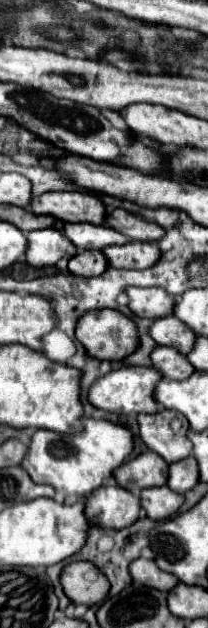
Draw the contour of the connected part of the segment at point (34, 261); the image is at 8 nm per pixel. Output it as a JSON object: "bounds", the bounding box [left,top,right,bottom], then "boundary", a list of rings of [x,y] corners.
{"bounds":[27,229,77,267],"boundary":[[[41,229],[27,235],[27,263],[33,267],[55,267],[59,261],[77,255],[77,247],[59,229]]]}

